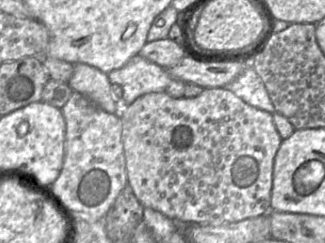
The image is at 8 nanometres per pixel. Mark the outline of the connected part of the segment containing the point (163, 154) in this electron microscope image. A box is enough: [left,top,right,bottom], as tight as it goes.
[121,87,282,226]

